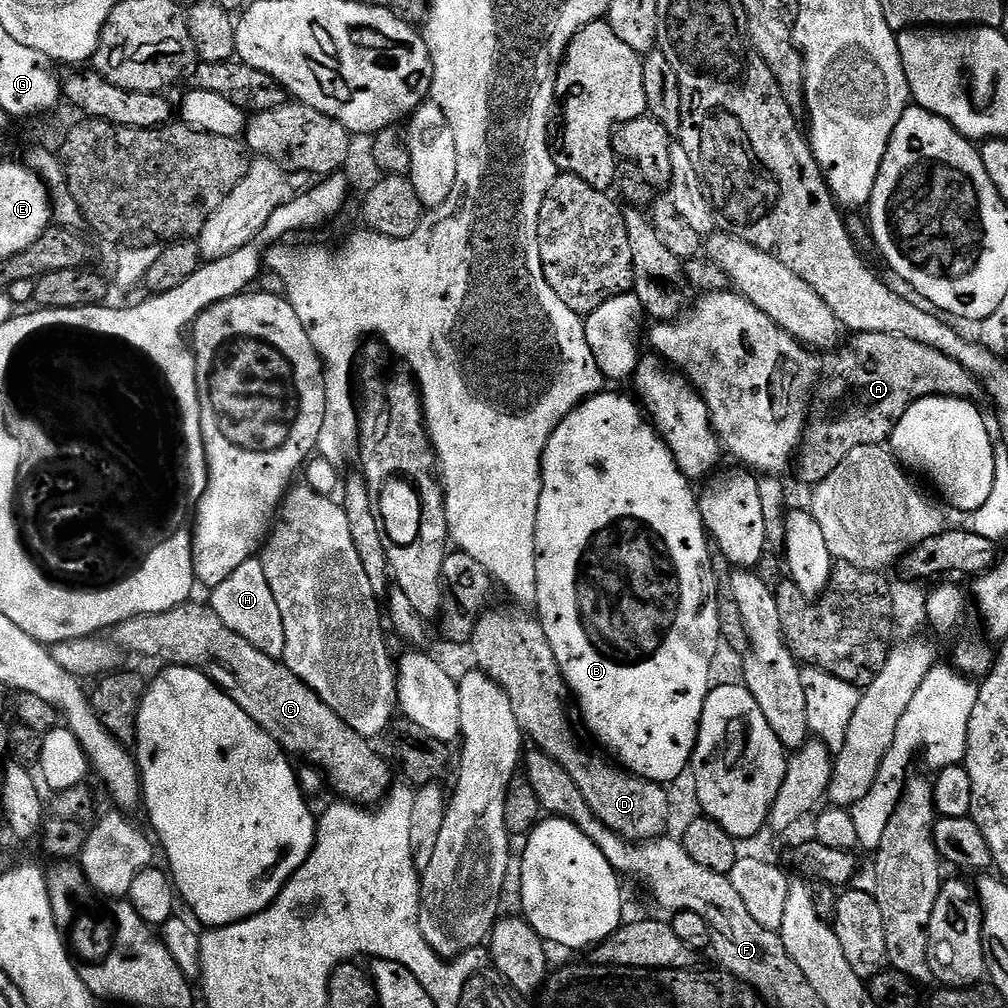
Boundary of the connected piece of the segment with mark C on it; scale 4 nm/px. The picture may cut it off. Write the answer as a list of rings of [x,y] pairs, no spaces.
[[[196,603],[179,604],[165,612],[130,618],[111,629],[110,639],[125,653],[137,652],[140,656],[161,660],[161,665],[200,669],[203,676],[209,676],[229,698],[238,702],[238,706],[242,706],[242,710],[246,710],[246,714],[250,714],[250,718],[254,718],[254,722],[258,722],[258,726],[266,730],[270,738],[279,742],[285,752],[297,752],[308,759],[305,761],[309,765],[319,768],[330,788],[332,784],[333,790],[340,795],[337,797],[361,806],[379,805],[393,787],[394,779],[387,762],[372,749],[373,741],[346,726],[342,718],[338,718],[338,714],[330,710],[322,698],[318,698],[314,689],[307,688],[277,657],[262,654],[262,650],[250,646],[246,638],[234,634],[234,630],[230,630],[230,626],[226,626],[226,622],[222,622],[222,618],[218,618],[216,611],[207,603]]]

